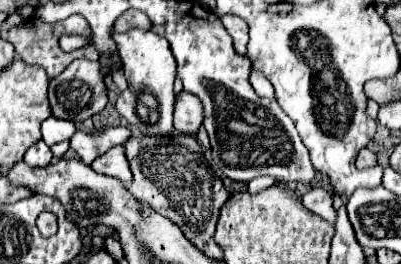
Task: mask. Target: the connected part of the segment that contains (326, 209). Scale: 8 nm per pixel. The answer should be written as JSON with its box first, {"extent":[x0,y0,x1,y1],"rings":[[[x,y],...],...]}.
{"extent":[301,188,335,224],"rings":[[[309,188],[301,196],[303,206],[319,216],[323,216],[329,224],[335,222],[335,208],[333,208],[333,196],[325,188]]]}

